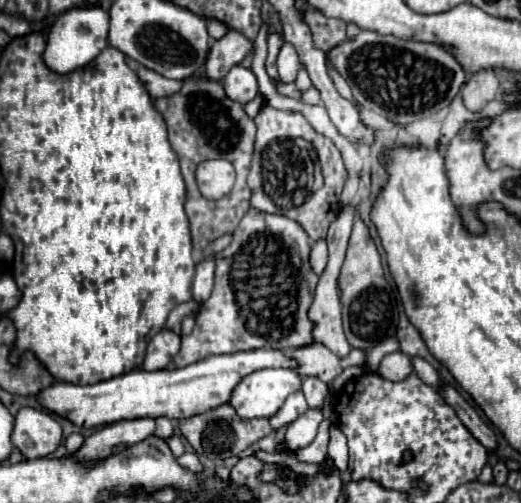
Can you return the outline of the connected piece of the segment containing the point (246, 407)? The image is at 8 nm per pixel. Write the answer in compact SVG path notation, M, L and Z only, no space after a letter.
M260 369L236 385L230 405L244 419L272 417L288 395L302 389L302 377L292 369Z

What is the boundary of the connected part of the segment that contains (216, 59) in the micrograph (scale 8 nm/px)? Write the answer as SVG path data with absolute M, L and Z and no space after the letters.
M228 29L224 37L212 39L208 61L206 61L206 77L222 79L234 65L240 65L254 51L254 41L244 37L244 33L236 29Z

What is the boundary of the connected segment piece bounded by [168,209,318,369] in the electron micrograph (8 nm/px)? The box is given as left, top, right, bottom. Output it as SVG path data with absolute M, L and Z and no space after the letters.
M250 209L244 215L244 219L240 221L238 229L234 231L232 243L222 253L216 255L214 291L212 291L210 299L200 305L194 331L190 335L182 337L182 347L168 367L170 369L186 367L186 365L196 363L210 355L236 353L236 351L262 349L262 347L296 349L296 347L312 343L312 321L308 319L306 313L312 303L310 291L314 291L318 275L312 273L310 269L304 269L304 277L302 277L302 261L304 263L308 261L308 251L310 251L308 235L296 221L292 221L284 215L270 215L270 213L260 213L256 209Z

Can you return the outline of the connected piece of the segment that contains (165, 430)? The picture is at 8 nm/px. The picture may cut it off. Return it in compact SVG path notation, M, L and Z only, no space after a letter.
M158 417L156 419L156 435L160 439L168 439L174 435L174 427L172 427L172 421L166 419L166 417Z

